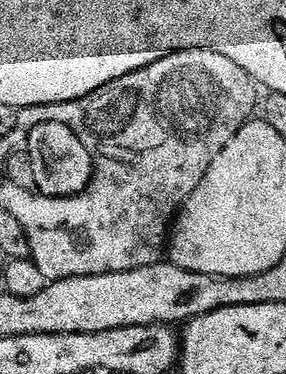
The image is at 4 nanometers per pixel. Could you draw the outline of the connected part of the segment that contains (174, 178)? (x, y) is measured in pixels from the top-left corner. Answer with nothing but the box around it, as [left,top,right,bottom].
[28,48,260,280]

